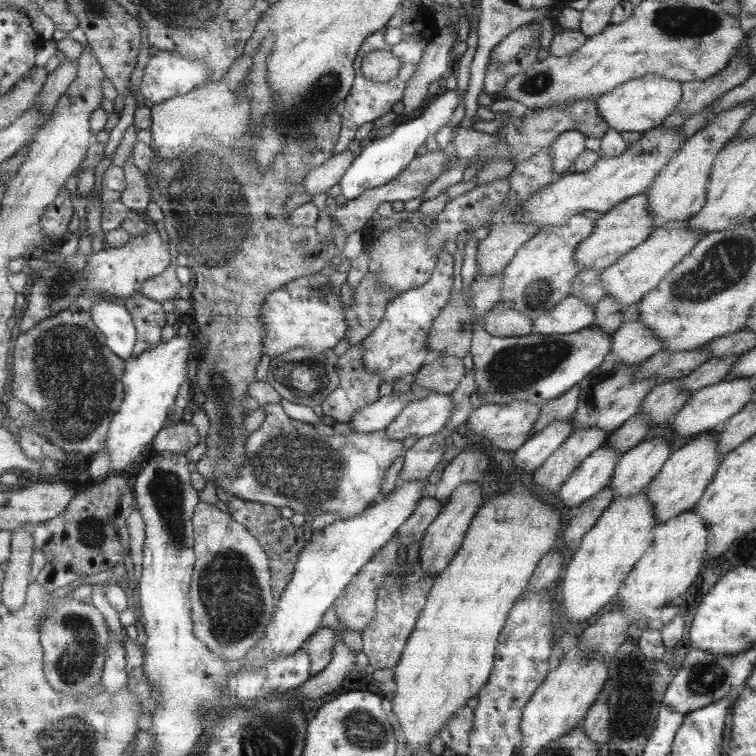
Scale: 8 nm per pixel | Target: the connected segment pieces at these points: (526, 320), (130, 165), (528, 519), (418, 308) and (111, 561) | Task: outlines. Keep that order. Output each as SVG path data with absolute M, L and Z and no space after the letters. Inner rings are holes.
M496 304L484 317L483 328L494 336L522 337L533 333L534 319L528 314L520 314L506 304Z
M129 158L122 166L126 190L122 194L122 201L128 208L132 208L140 217L146 216L146 206L151 199L151 192L148 190L144 174L138 170L138 167Z
M530 488L507 490L502 494L495 494L490 500L483 502L482 508L476 513L476 517L466 533L462 549L451 561L451 565L436 577L435 586L431 587L431 593L427 598L426 608L424 608L423 614L420 616L418 624L416 624L415 630L411 634L406 648L403 650L403 657L400 658L398 665L393 670L397 690L394 699L391 701L392 710L394 714L396 714L396 718L400 720L400 728L404 730L406 744L410 746L412 754L429 748L432 736L439 734L440 730L444 729L444 726L446 726L452 716L456 714L457 710L460 710L462 706L467 706L466 702L473 696L476 696L476 694L480 692L480 689L490 680L490 672L494 672L495 667L494 652L496 652L498 648L498 640L500 633L503 632L504 622L507 622L506 616L508 616L510 610L514 608L514 602L516 602L516 600L519 601L520 597L523 596L532 576L534 576L535 571L539 567L538 560L543 558L546 552L550 552L552 544L554 544L556 538L558 538L558 532L560 532L560 514L558 514L554 508L550 508L548 504L544 504L538 496L534 496L534 494L530 492Z
M447 247L437 259L435 272L422 286L406 290L392 299L385 308L380 325L363 342L365 347L364 363L370 371L380 374L385 381L394 382L406 374L418 373L431 358L428 346L431 327L440 311L448 304L454 281L453 248Z
M111 473L102 482L76 494L76 500L59 517L31 526L35 548L40 549L48 561L38 574L37 582L50 594L82 576L113 568L130 552L127 519L135 506L135 494L126 479Z

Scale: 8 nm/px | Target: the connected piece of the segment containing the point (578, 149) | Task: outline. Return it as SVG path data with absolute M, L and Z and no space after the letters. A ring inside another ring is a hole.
M568 130L561 132L558 138L551 144L554 150L554 172L561 176L571 171L574 161L584 149L587 136L582 132Z

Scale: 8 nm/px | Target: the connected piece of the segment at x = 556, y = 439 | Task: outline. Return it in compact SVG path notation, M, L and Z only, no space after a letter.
M556 420L542 432L529 436L524 444L514 451L514 470L534 472L571 435L571 420Z

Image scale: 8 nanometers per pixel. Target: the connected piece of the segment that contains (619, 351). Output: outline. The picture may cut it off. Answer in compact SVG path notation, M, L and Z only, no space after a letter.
M640 318L630 321L624 320L623 325L613 332L611 354L616 356L618 362L638 365L660 352L664 342L660 342L660 338L652 334L652 330L640 323Z

